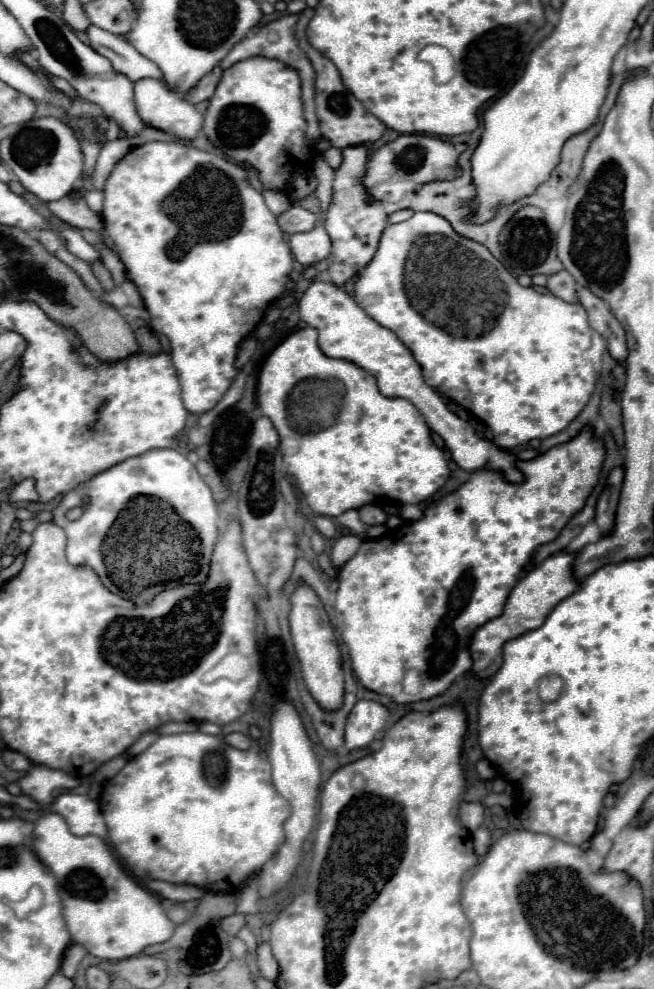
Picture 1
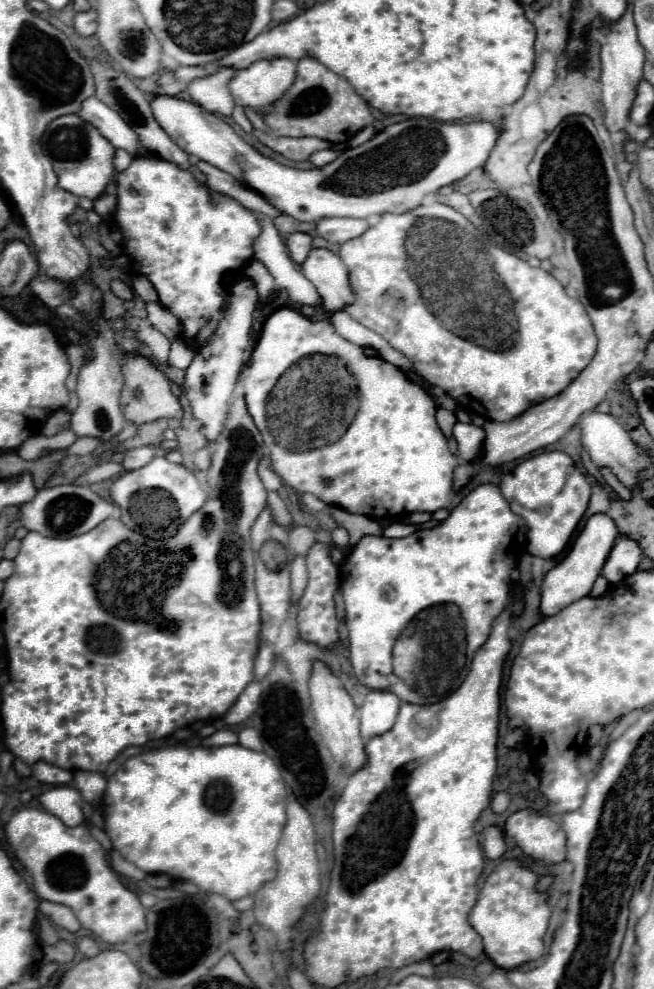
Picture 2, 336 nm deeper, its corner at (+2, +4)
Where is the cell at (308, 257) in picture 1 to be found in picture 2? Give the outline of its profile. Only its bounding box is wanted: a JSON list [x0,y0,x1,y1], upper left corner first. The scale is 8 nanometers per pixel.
[150,95,500,243]

